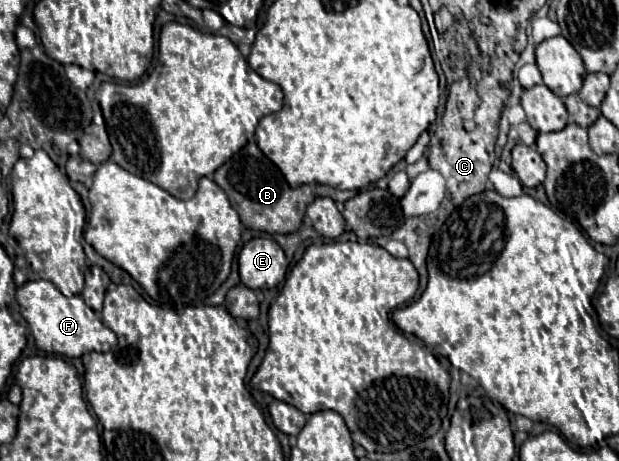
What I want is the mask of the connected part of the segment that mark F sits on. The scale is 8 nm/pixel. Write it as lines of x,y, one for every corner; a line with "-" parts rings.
27,281
17,289
17,303
21,307
21,315
29,323
29,329
35,337
35,345
45,353
73,359
91,351
105,353
117,345
115,333
103,325
97,313
91,307
87,307
79,295
65,297
51,281

